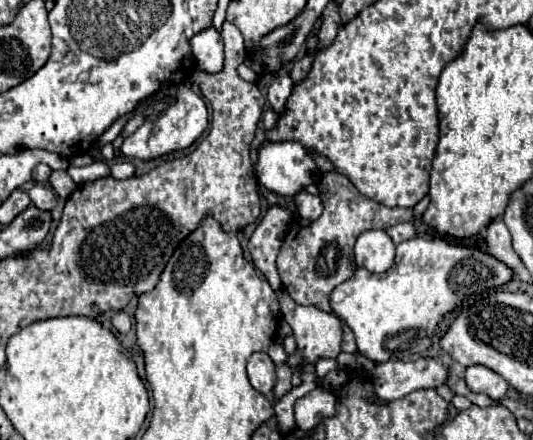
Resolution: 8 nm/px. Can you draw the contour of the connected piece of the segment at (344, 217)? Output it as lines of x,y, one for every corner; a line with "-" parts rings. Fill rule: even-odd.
323,174
317,184
319,196
323,200
323,214
315,222
293,224
283,240
281,252
277,256
277,272
289,296
301,306
315,306
323,312
331,312
329,294
335,286
345,282
357,266
353,264
353,244
359,234
371,228
387,228
399,222
411,222
411,208
385,208
361,192
341,174

